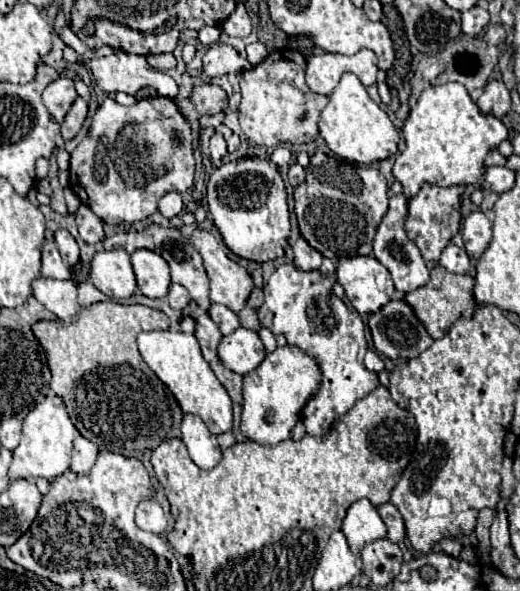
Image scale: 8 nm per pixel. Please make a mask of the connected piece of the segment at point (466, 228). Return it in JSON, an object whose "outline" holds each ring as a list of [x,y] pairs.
{"outline":[[[475,211],[463,221],[461,235],[463,235],[465,249],[471,257],[477,259],[487,249],[491,241],[491,229],[493,229],[493,223],[483,211]]]}

